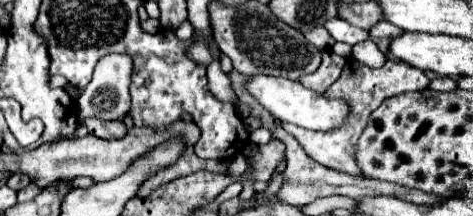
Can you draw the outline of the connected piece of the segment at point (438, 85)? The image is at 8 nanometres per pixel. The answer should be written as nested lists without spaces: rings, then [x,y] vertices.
[[[439,77],[439,79],[431,81],[429,87],[435,89],[435,91],[455,91],[457,89],[457,81],[451,79],[451,77]]]

